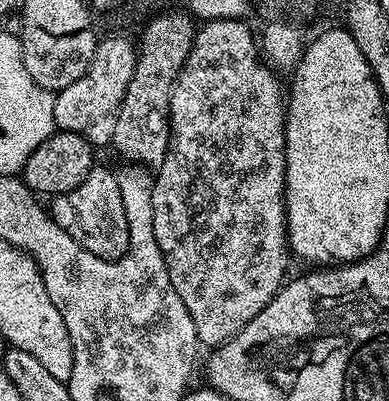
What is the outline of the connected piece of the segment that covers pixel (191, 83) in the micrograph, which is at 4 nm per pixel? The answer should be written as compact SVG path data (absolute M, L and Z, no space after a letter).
M242 19L208 20L195 33L195 41L187 55L185 66L175 80L171 95L171 147L166 160L154 173L152 186L153 234L157 238L157 246L161 246L165 266L169 270L169 282L173 282L173 290L177 290L177 298L185 302L185 310L189 310L189 318L193 318L193 326L199 335L200 345L214 350L220 344L229 342L246 324L253 322L261 310L283 287L288 279L287 256L289 257L289 241L287 238L287 126L285 123L285 92L279 89L279 80L274 71L261 59L257 47L257 36Z

